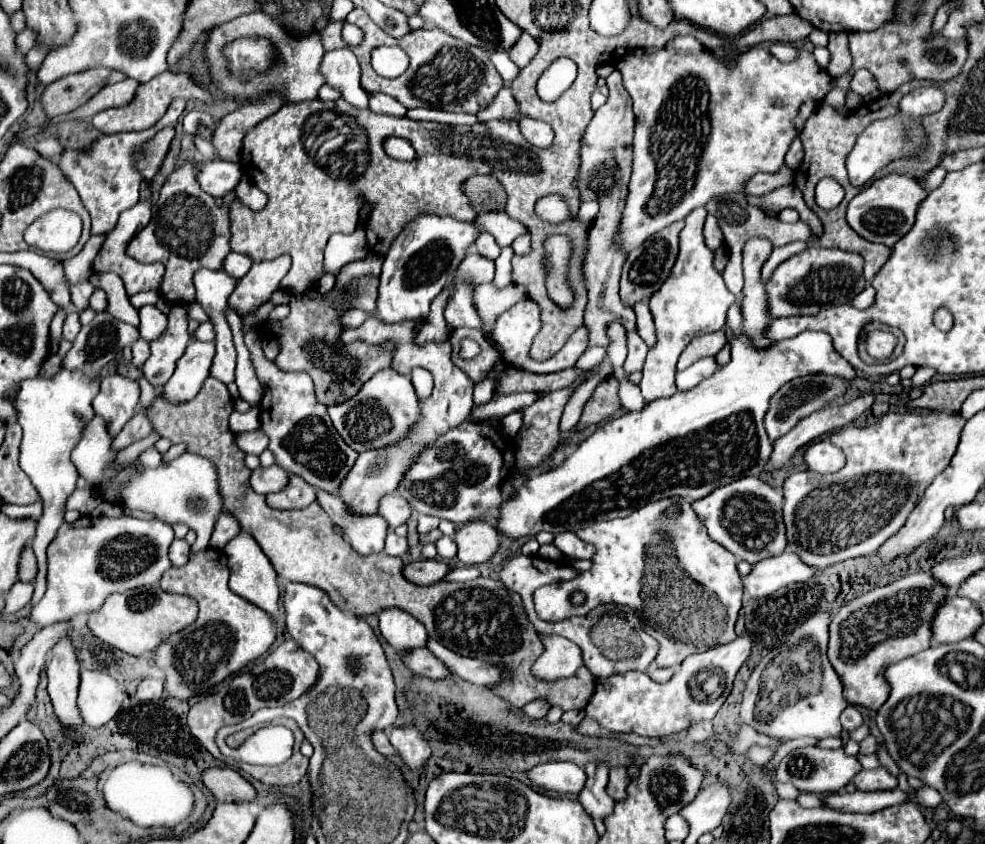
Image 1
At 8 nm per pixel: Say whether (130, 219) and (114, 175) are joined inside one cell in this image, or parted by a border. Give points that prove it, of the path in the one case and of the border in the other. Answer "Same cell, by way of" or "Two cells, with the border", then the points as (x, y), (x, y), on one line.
Two cells, with the border (106, 235), (115, 228), (120, 215), (125, 210), (136, 206), (140, 199)

